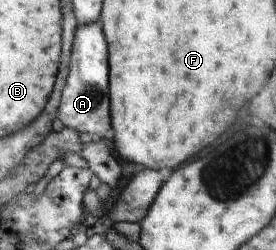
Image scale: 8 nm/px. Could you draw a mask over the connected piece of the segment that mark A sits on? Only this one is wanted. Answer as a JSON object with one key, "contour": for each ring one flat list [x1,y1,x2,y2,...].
{"contour":[[99,24,77,28,73,50,71,50,70,71,62,88,58,118,64,126,79,132,87,132,96,138,111,128,109,120,109,62,107,62,107,42]]}

